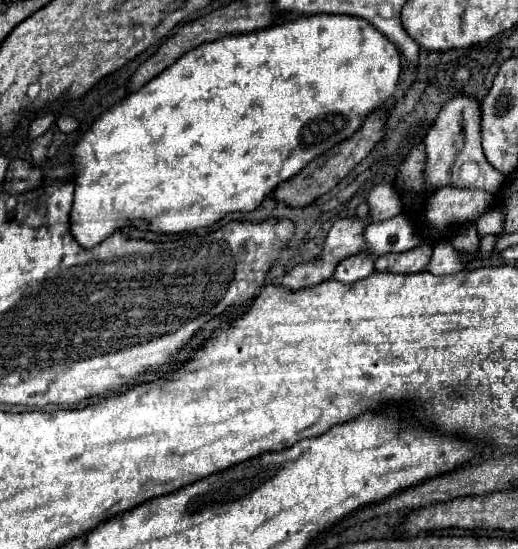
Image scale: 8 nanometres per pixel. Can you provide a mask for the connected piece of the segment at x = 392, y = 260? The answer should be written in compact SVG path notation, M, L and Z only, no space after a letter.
M421 244L413 250L401 252L401 254L385 254L377 260L375 270L377 272L395 272L395 274L411 274L411 272L423 272L431 260L433 248L427 244Z

